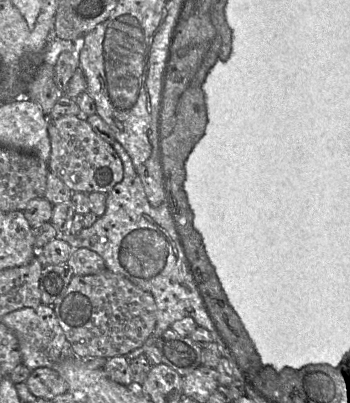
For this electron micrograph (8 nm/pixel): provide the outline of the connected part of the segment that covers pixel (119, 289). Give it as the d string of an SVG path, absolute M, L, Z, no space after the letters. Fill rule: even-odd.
M108 269L94 275L74 275L64 294L52 307L73 353L79 358L125 356L141 347L156 325L156 303L153 296Z

